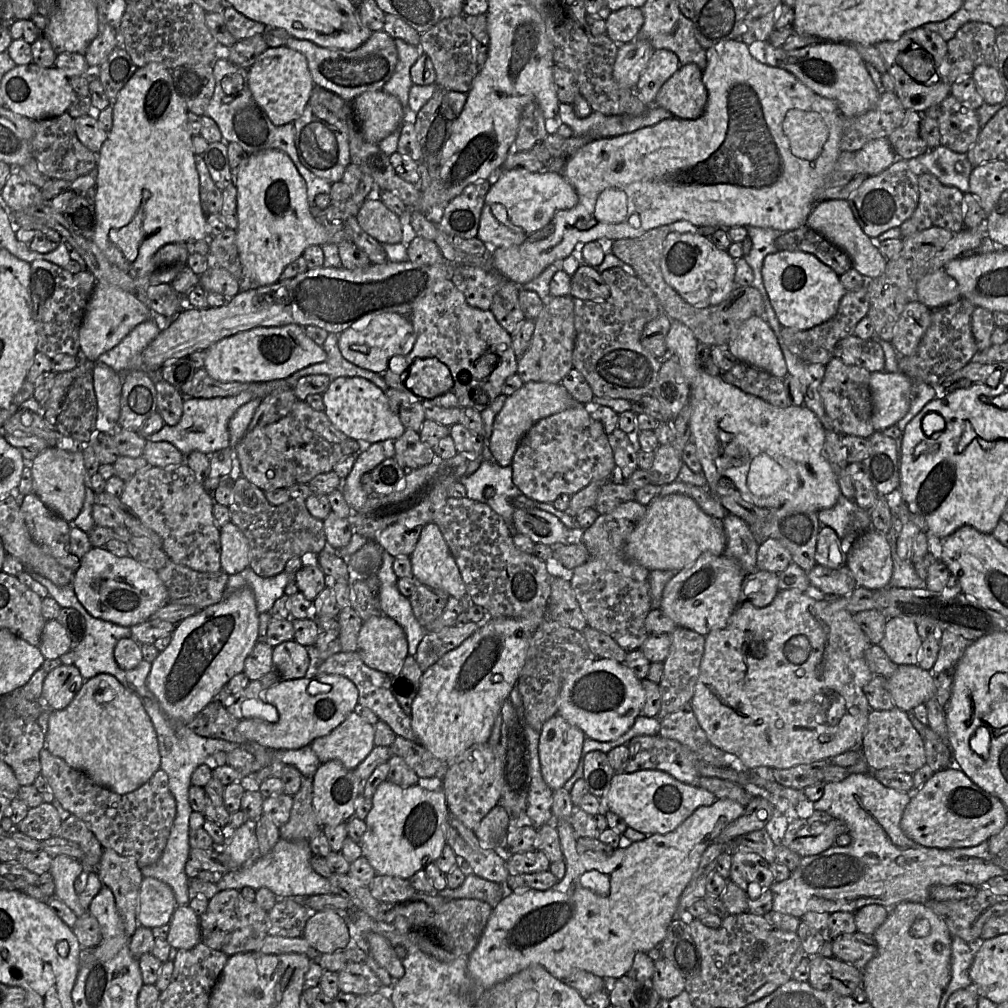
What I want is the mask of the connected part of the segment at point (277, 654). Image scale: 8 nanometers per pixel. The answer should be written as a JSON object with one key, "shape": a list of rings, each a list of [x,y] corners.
{"shape":[[[295,640],[273,647],[272,661],[283,681],[304,678],[310,665],[307,648]]]}

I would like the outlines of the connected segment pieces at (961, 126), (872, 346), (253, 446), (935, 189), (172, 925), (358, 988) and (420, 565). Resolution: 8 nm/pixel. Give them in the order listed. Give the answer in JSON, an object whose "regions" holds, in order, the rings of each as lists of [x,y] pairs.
{"regions":[[[[951,95],[928,108],[923,114],[937,121],[941,146],[956,153],[967,153],[975,144],[981,130],[977,111]]],[[[854,335],[836,344],[834,357],[845,364],[865,368],[871,373],[884,371],[885,368],[885,357],[881,345],[876,340],[863,340]]],[[[289,414],[275,423],[246,432],[237,443],[235,453],[242,476],[263,491],[268,491],[308,484],[317,475],[332,471],[342,458],[359,454],[363,446],[351,438],[342,443],[329,442]]],[[[929,173],[918,175],[919,202],[913,215],[900,227],[901,239],[919,233],[931,227],[940,227],[959,233],[964,229],[964,193],[959,189],[942,184]]],[[[189,904],[178,906],[169,923],[166,940],[177,950],[189,950],[201,942],[199,915]]],[[[348,962],[338,973],[339,990],[356,996],[384,991],[375,973],[363,963]]],[[[435,523],[422,528],[410,555],[413,577],[431,589],[445,591],[450,597],[467,597],[465,583],[449,547]]]]}

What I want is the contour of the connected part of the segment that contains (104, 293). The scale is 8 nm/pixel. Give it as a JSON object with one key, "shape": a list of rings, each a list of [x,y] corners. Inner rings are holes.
{"shape":[[[97,281],[88,301],[79,330],[81,357],[96,361],[101,354],[116,346],[141,322],[153,319],[162,331],[173,318],[153,314],[148,305],[142,302],[134,293],[124,291],[120,287],[106,282]]]}

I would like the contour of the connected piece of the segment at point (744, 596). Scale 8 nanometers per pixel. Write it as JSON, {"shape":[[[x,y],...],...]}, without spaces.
{"shape":[[[756,570],[746,575],[741,584],[739,604],[749,602],[755,607],[768,606],[777,593],[779,575],[774,572]]]}

